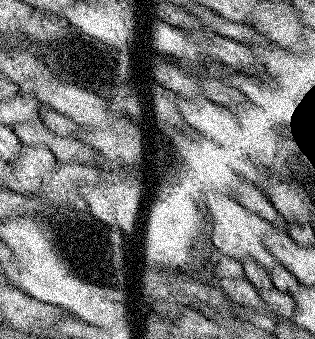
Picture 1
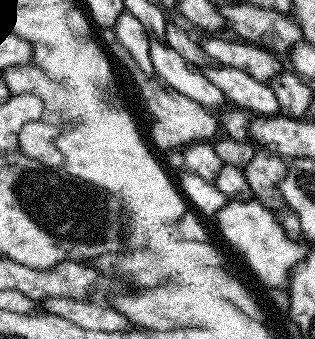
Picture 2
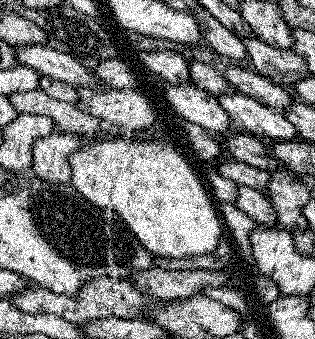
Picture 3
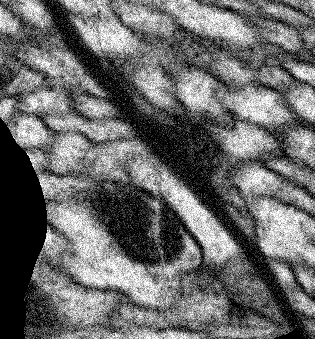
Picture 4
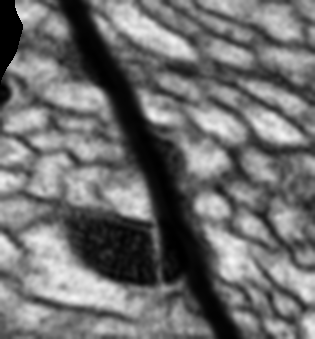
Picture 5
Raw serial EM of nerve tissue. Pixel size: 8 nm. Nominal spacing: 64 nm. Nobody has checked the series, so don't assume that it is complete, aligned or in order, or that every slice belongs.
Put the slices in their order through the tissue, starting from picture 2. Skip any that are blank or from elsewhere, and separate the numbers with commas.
2, 3, 5, 1, 4

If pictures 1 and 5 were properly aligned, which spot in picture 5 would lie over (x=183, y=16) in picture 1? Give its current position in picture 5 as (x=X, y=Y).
(x=200, y=28)

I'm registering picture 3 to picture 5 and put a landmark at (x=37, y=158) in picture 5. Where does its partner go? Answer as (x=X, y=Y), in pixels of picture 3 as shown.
(x=21, y=124)

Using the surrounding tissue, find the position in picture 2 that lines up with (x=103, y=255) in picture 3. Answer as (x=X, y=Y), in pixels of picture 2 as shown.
(x=105, y=233)

